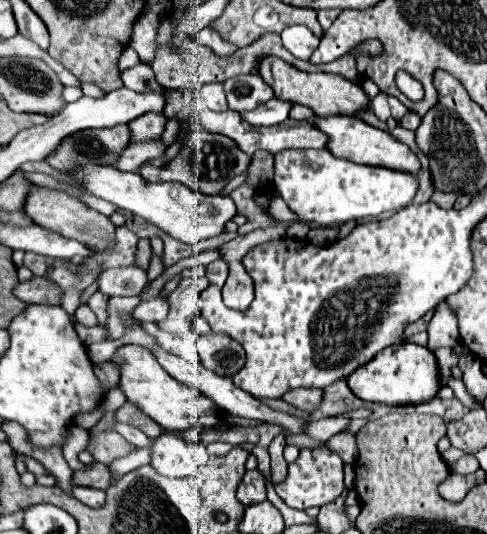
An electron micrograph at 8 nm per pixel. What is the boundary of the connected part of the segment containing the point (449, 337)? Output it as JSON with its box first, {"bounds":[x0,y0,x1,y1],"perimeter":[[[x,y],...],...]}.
{"bounds":[429,304,459,350],"perimeter":[[[439,304],[431,322],[429,322],[429,350],[435,350],[439,346],[455,346],[459,344],[459,330],[455,314],[449,312],[449,306]]]}

